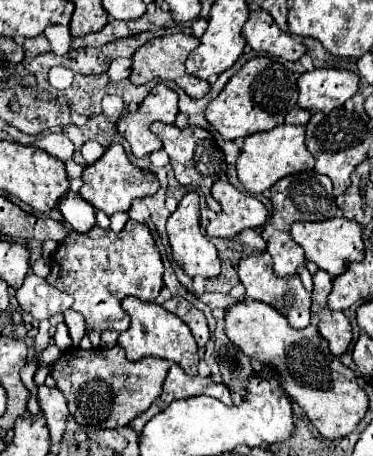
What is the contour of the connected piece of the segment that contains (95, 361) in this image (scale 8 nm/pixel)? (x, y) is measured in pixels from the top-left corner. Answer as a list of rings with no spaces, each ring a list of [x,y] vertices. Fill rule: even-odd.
[[[119,345],[111,349],[67,349],[51,375],[57,381],[57,389],[65,395],[69,413],[79,425],[119,429],[125,427],[131,419],[145,413],[151,403],[161,395],[163,381],[167,377],[171,363],[157,357],[145,357],[139,361],[129,361],[125,349]]]

